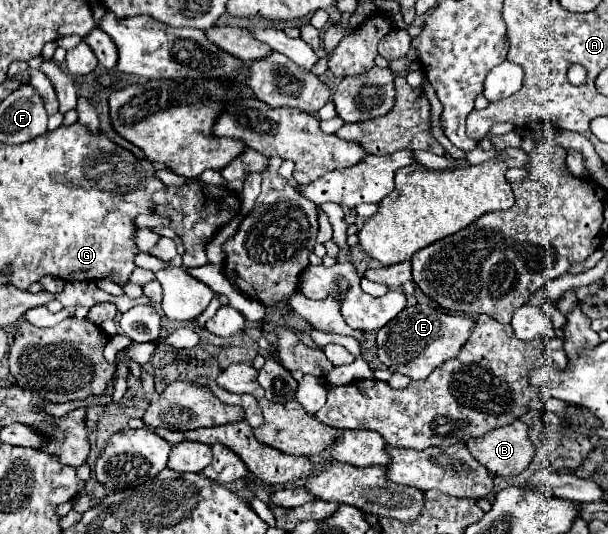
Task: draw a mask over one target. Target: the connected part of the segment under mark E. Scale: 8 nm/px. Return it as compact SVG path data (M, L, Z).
M414 305L404 307L400 315L396 315L390 323L386 323L376 337L376 359L388 369L402 373L414 381L428 377L432 369L456 357L460 345L464 345L468 333L476 325L474 319L464 315L446 313L434 305Z

